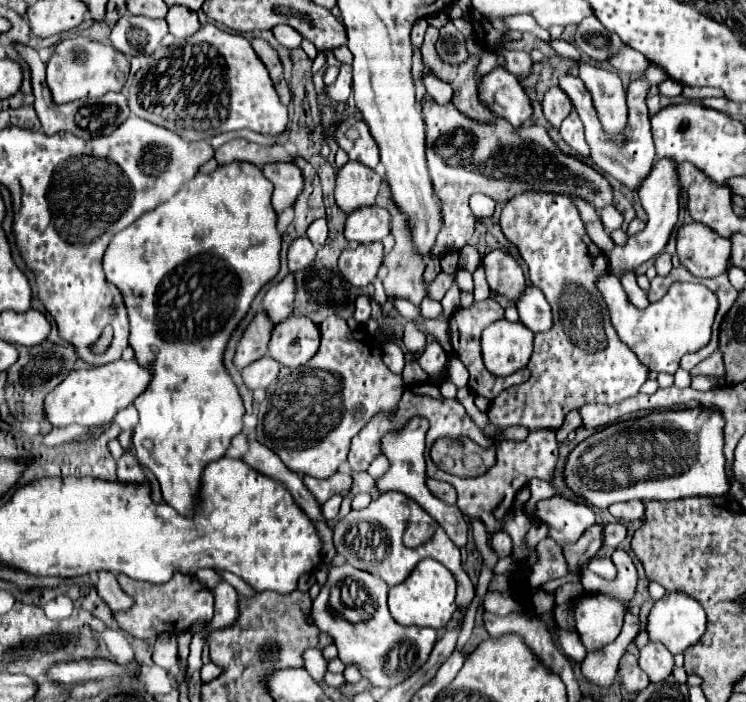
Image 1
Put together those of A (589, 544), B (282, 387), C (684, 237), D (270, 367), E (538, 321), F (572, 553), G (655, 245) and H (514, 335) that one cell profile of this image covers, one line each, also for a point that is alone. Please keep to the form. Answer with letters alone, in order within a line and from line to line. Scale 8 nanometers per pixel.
A F
B
C
D
E
G
H

